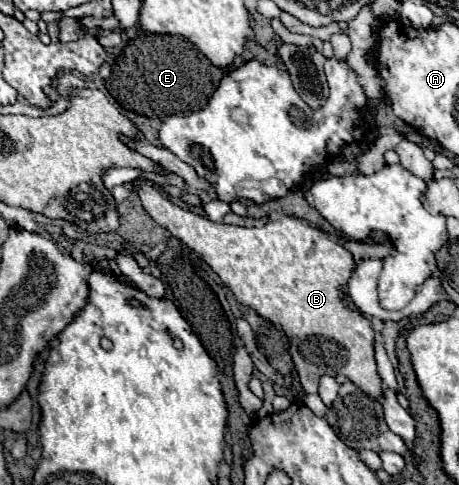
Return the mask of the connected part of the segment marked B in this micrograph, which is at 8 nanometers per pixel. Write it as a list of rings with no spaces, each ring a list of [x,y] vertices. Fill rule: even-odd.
[[[149,182],[139,184],[139,198],[143,208],[151,214],[151,218],[165,226],[183,244],[187,244],[187,248],[197,252],[231,288],[231,292],[241,304],[253,308],[257,314],[265,316],[273,324],[283,326],[285,334],[291,340],[291,356],[301,386],[307,394],[317,392],[319,378],[323,374],[343,374],[371,398],[383,398],[383,384],[375,364],[375,330],[371,326],[371,318],[353,308],[351,304],[345,304],[347,282],[355,270],[355,260],[347,248],[333,242],[319,228],[313,228],[295,216],[281,216],[279,220],[271,220],[261,228],[239,228],[229,224],[217,224],[205,216],[197,216],[189,210],[179,208]]]

